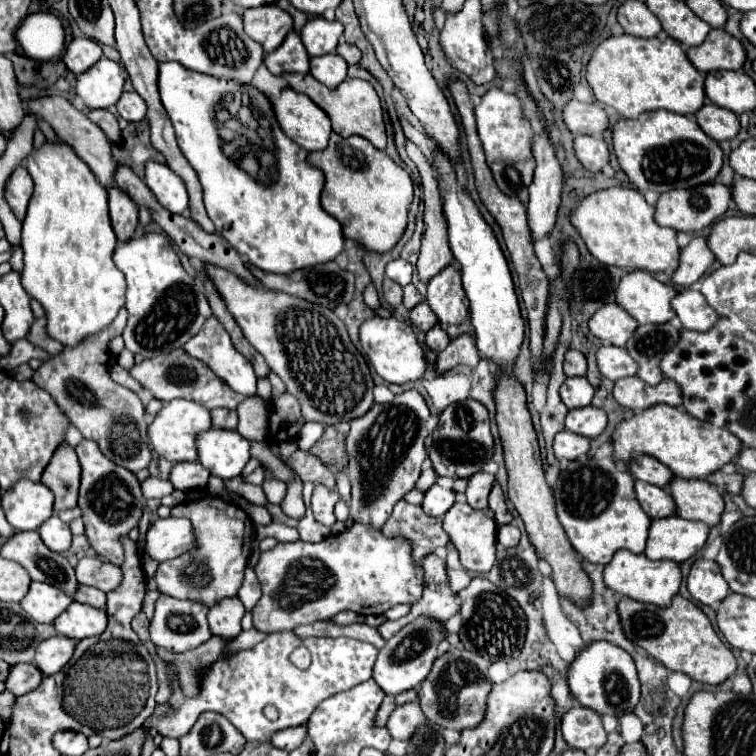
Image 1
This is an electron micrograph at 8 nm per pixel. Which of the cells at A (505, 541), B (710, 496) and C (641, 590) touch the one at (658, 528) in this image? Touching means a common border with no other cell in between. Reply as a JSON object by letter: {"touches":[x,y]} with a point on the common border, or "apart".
{"A":"apart","B":{"touches":[694,520]},"C":{"touches":[659,559]}}

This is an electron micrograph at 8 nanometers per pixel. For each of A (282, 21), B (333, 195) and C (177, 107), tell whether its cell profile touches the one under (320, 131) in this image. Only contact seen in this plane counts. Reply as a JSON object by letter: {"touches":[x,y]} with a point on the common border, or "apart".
{"A":"apart","B":{"touches":[325,146]},"C":{"touches":[281,128]}}

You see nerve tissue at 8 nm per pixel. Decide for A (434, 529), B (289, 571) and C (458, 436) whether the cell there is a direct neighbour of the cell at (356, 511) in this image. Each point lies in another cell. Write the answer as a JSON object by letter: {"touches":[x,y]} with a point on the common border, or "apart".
{"A":{"touches":[391,512]},"B":{"touches":[367,525]},"C":{"touches":[427,445]}}

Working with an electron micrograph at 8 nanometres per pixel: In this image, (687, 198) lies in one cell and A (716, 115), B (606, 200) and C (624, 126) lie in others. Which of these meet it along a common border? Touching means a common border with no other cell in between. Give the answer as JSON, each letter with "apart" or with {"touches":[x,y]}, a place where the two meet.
{"A":"apart","B":{"touches":[662,225]},"C":{"touches":[687,188]}}

